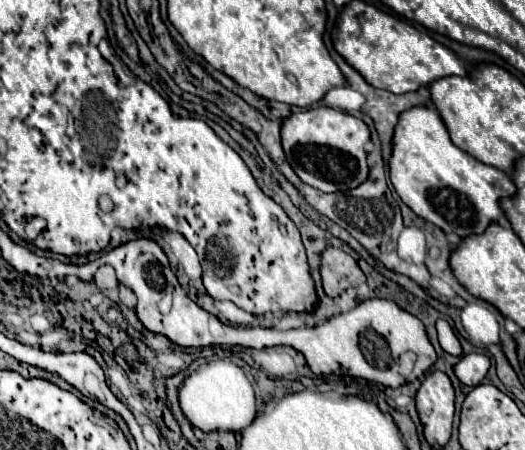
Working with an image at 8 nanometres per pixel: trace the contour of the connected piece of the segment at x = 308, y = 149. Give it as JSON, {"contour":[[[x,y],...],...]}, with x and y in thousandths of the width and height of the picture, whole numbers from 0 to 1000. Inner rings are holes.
{"contour":[[[598,238],[587,247],[556,251],[537,264],[533,309],[541,344],[560,384],[583,411],[606,424],[663,424],[697,402],[701,367],[693,318],[705,313],[705,287],[682,260],[670,260],[632,238]]]}

